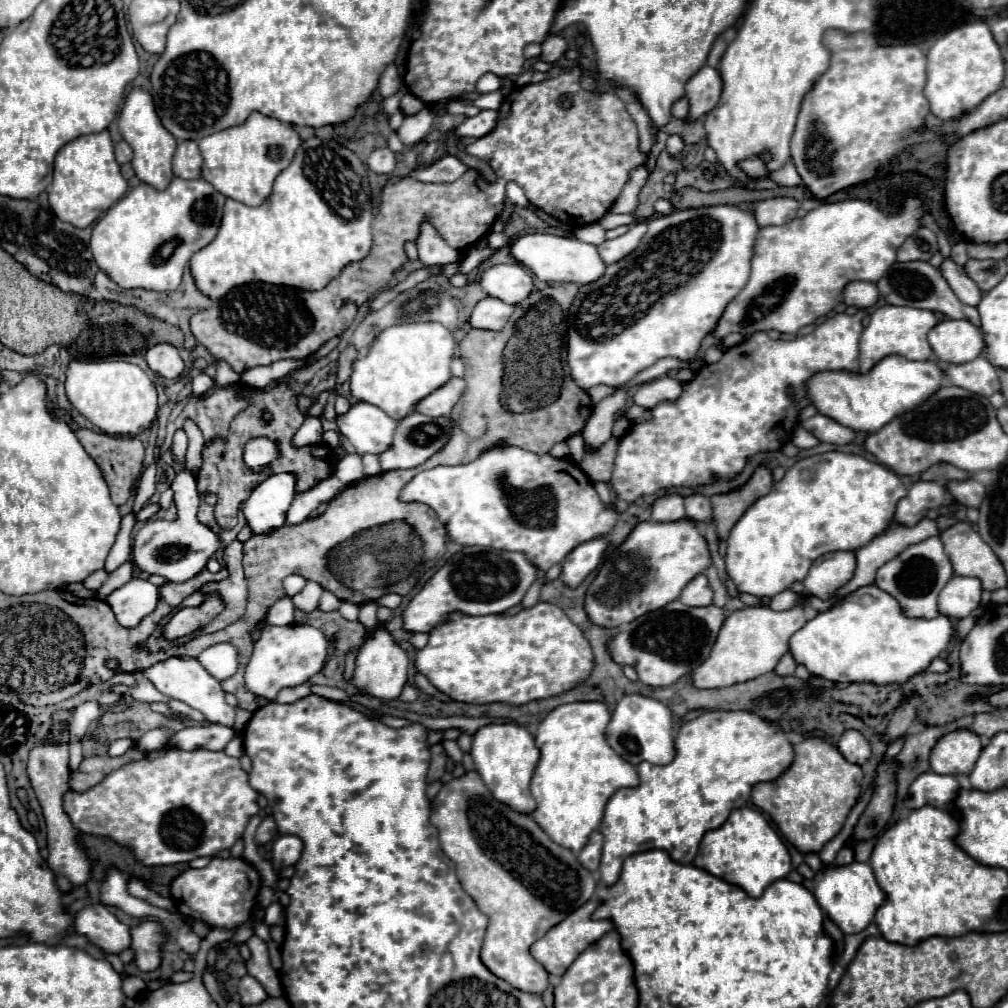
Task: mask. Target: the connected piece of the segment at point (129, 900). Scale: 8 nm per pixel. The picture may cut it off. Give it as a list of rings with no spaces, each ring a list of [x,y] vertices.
[[[111,870],[107,880],[103,880],[101,884],[101,902],[103,904],[111,904],[121,908],[123,912],[137,916],[137,918],[145,918],[145,916],[153,916],[159,920],[171,920],[171,914],[167,910],[155,908],[155,906],[147,906],[143,900],[133,898],[127,892],[127,878],[119,872],[119,870]]]

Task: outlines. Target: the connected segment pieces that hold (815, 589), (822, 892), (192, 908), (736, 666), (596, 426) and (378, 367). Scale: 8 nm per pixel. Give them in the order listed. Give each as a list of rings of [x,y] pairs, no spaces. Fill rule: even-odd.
[[[849,550],[829,552],[817,558],[807,578],[803,580],[805,592],[819,598],[829,598],[839,586],[851,580],[855,566],[857,566],[855,552],[849,552]]]
[[[853,862],[841,868],[829,866],[825,868],[825,872],[819,870],[813,880],[813,892],[823,912],[841,928],[843,934],[857,934],[865,930],[871,924],[877,908],[883,906],[887,900],[885,892],[875,880],[873,868],[867,862]]]
[[[211,858],[205,868],[189,868],[171,882],[171,898],[175,908],[195,920],[203,920],[213,928],[241,926],[261,890],[261,878],[257,870],[243,858]]]
[[[767,606],[743,608],[733,612],[713,644],[709,658],[691,672],[695,688],[727,688],[745,680],[753,680],[761,674],[771,672],[779,658],[787,654],[787,640],[793,632],[803,628],[807,622],[803,608],[791,608],[785,612],[773,612]]]
[[[617,388],[613,394],[609,394],[599,404],[595,404],[593,416],[589,418],[589,424],[585,424],[581,432],[585,442],[589,442],[593,448],[601,448],[611,438],[613,422],[625,410],[627,398],[629,398],[629,390]]]
[[[437,322],[399,324],[381,332],[365,358],[353,362],[351,394],[367,404],[385,410],[393,420],[411,414],[417,402],[445,386],[451,380],[451,358],[455,340],[451,332]]]

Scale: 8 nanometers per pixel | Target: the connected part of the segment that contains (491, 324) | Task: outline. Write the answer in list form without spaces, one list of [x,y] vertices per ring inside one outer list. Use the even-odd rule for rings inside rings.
[[[487,296],[475,304],[469,318],[469,326],[483,328],[483,330],[501,330],[507,324],[513,310],[515,306]]]

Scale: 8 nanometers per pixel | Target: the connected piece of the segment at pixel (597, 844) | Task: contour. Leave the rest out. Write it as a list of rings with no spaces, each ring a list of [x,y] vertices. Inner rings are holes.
[[[595,830],[595,832],[589,836],[585,848],[577,854],[577,858],[579,858],[579,862],[581,862],[587,870],[595,872],[595,870],[599,868],[599,864],[601,864],[601,852],[603,852],[603,834]]]

